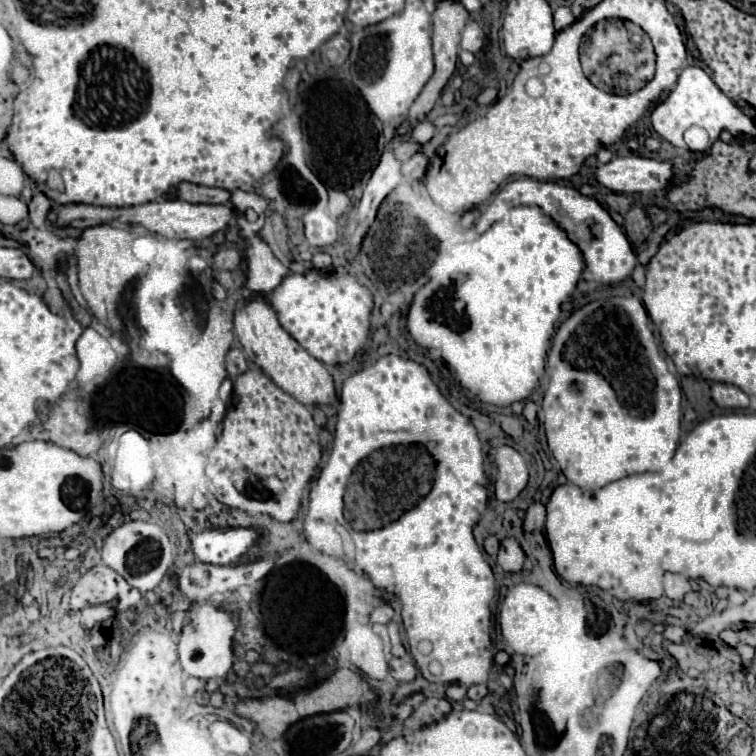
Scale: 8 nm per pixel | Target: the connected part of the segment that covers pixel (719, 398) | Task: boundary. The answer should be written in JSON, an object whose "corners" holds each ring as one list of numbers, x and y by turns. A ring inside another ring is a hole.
{"corners":[[722,382,712,384,712,400,720,408,748,408,748,402,750,402,740,388,732,384,722,384]]}

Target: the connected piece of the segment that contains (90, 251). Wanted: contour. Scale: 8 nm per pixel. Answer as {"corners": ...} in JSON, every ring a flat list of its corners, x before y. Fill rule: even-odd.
{"corners":[[110,224,94,226,82,232,78,240,78,282,84,300,88,302,90,312,96,320,100,320,106,328,118,332,124,328,122,318,118,316,118,304,122,292,130,280,134,280,140,272,140,262,132,254,132,240,136,234,130,234,120,228,112,228],[128,280,128,282,126,282]]}

